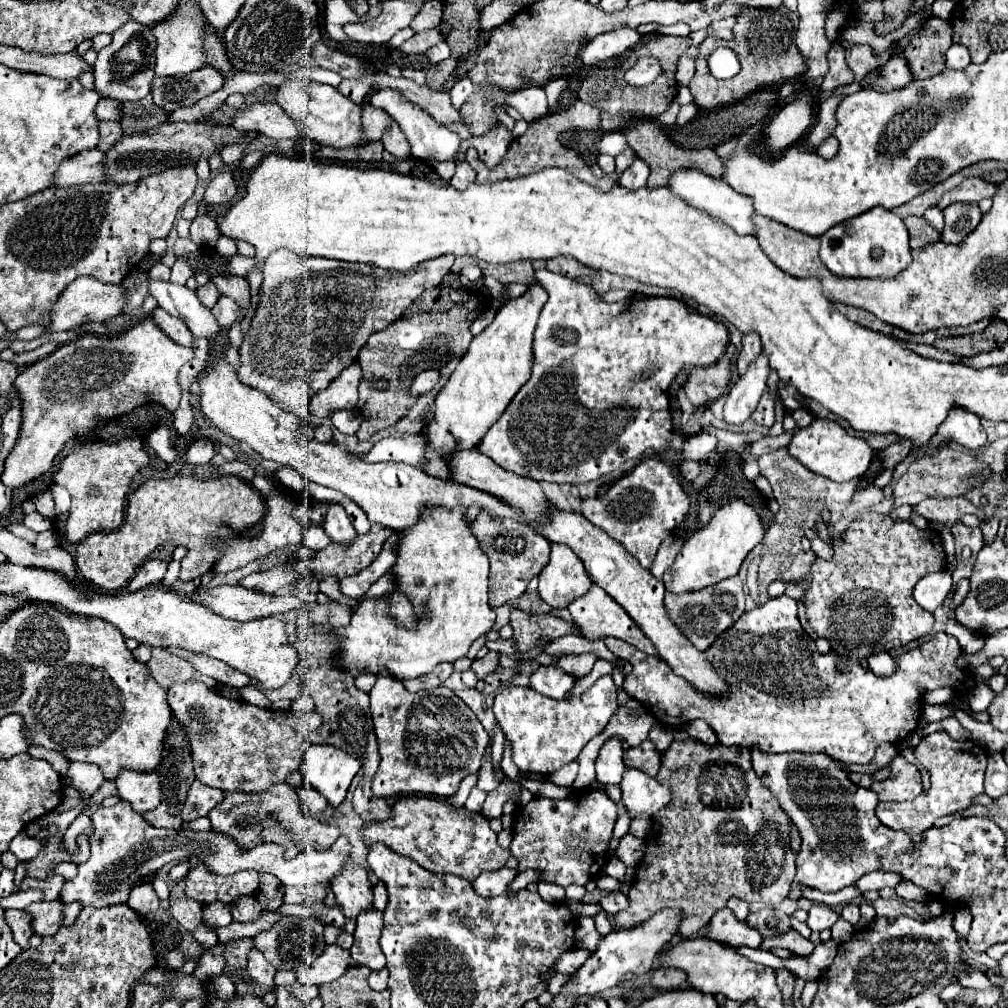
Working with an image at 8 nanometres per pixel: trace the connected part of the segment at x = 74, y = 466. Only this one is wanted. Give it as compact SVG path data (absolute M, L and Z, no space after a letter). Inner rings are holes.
M122 439L116 445L104 443L88 443L70 451L68 457L60 463L58 473L54 475L54 483L62 485L72 495L70 517L66 523L66 539L72 543L80 543L94 531L112 531L124 519L124 499L130 487L130 479L148 465L148 455L142 449L142 441ZM96 489L98 493L92 495L90 491Z

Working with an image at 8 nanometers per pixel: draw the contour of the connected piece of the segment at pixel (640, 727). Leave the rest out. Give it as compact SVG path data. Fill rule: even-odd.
M618 707L616 715L612 717L612 723L604 729L604 735L608 735L608 737L622 735L622 737L626 737L630 747L638 747L648 737L654 723L656 723L656 719L652 715L634 717L624 707Z

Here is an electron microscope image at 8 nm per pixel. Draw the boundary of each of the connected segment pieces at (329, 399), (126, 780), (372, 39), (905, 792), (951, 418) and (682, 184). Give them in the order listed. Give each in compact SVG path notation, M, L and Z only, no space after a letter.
M352 363L348 369L328 385L328 389L318 391L310 401L310 411L316 417L328 417L334 409L354 409L358 403L358 383L362 379L362 369Z
M120 769L120 775L114 779L118 795L132 803L138 813L156 809L161 801L161 788L158 775L154 771L136 773L130 769Z
M384 1L382 13L376 19L344 25L344 33L350 41L360 43L388 43L398 29L410 25L414 15L422 9L422 1Z
M896 755L890 761L890 777L874 781L872 791L880 801L912 801L922 793L922 775L916 765L908 763L902 755Z
M950 409L946 421L940 425L936 437L932 437L932 445L940 445L944 441L956 441L966 449L980 449L986 445L986 431L980 425L980 417L968 413L966 409Z
M678 169L668 177L668 185L666 185L672 193L676 193L680 199L688 201L688 205L724 221L726 225L730 225L738 235L746 235L746 233L754 233L754 225L752 225L752 217L754 217L754 209L752 209L752 199L744 197L740 193L736 193L734 189L730 189L722 179L710 177L706 173L702 173L700 169Z

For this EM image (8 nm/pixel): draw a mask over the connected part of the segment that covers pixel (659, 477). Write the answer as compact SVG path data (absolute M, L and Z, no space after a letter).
M708 433L688 435L684 439L684 449L674 463L660 461L656 457L640 461L634 471L618 479L606 495L590 497L582 501L582 515L602 527L612 539L624 543L624 547L640 561L642 567L650 569L652 561L656 559L656 551L664 537L668 537L676 525L680 525L690 509L688 497L680 485L680 469L684 461L700 461L708 451L716 447L716 437Z

